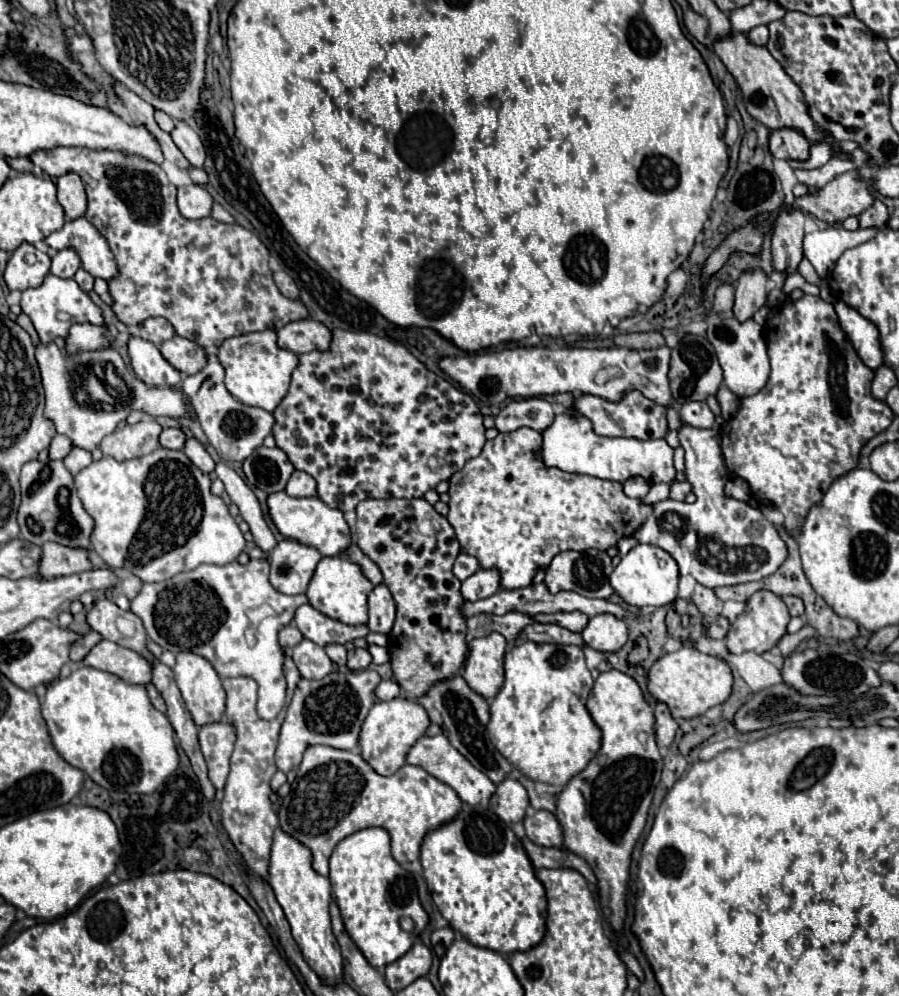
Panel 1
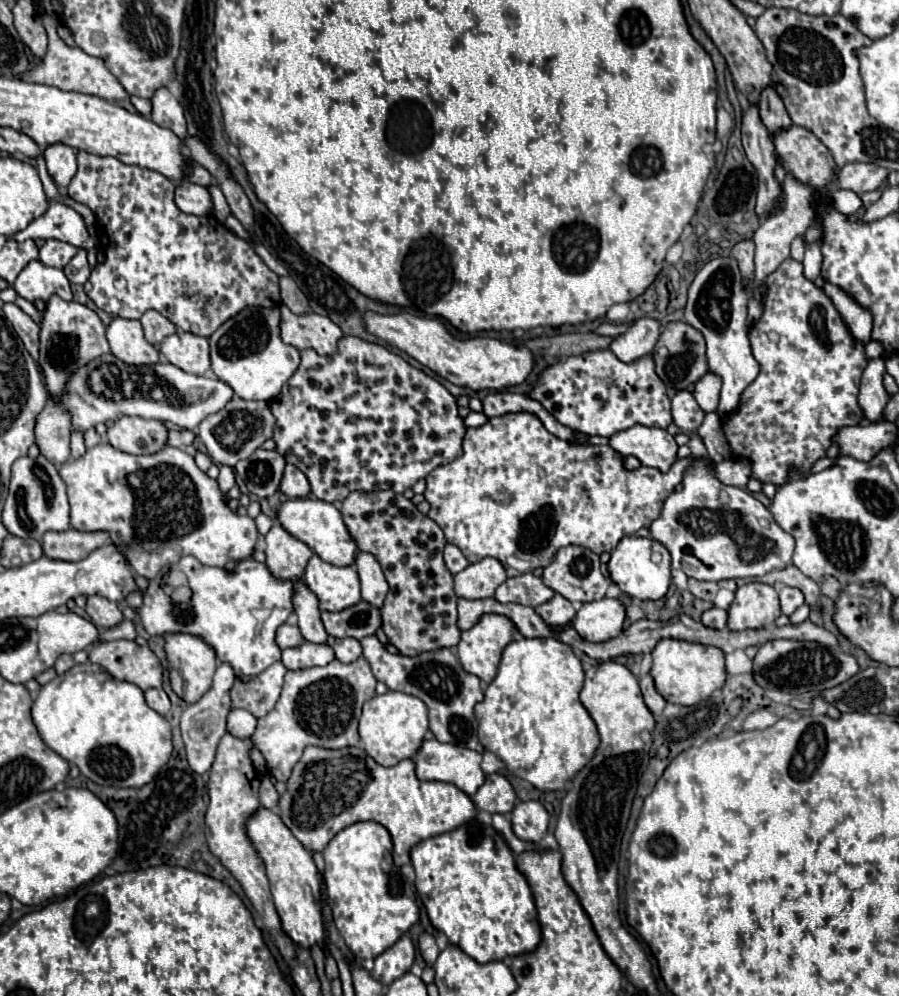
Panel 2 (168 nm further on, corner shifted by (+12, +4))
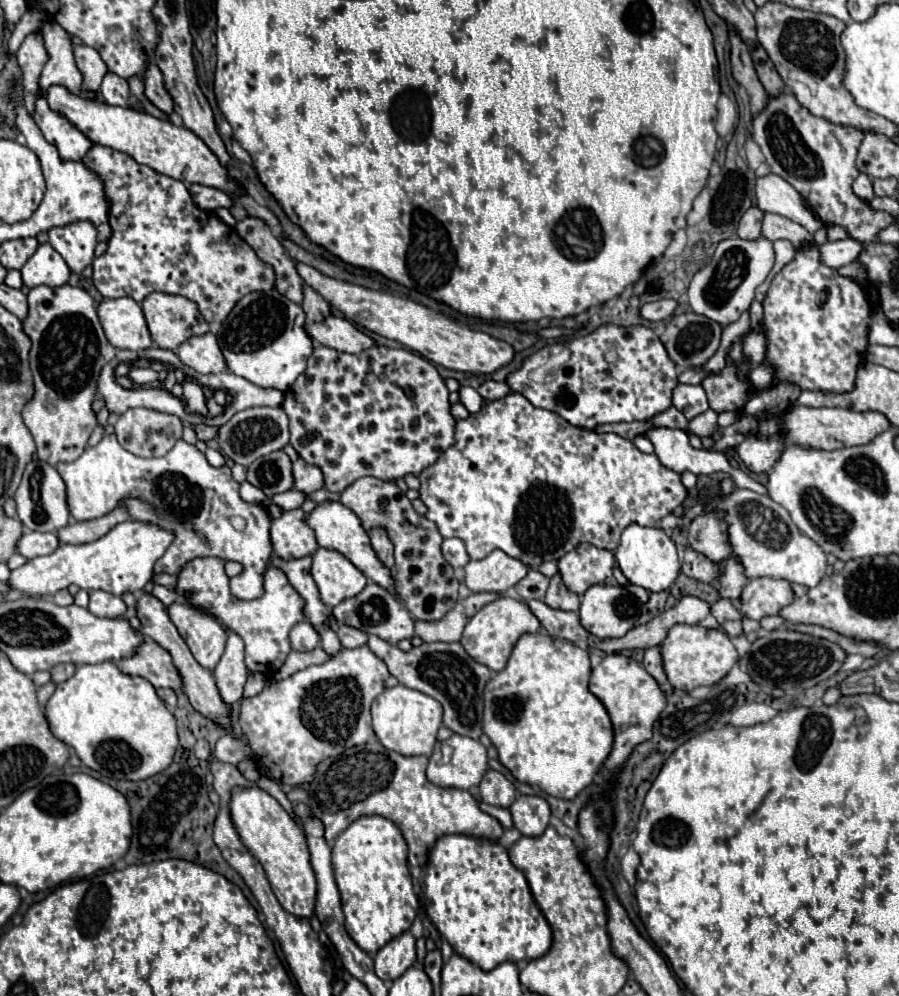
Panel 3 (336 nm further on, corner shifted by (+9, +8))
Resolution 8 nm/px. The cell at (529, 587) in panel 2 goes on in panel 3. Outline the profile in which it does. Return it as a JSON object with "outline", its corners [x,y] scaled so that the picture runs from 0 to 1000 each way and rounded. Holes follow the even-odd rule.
{"outline":[[[588,572],[588,576],[575,584],[573,592],[575,598],[582,602],[604,602],[608,588],[611,588],[611,580],[606,580],[597,572]]]}

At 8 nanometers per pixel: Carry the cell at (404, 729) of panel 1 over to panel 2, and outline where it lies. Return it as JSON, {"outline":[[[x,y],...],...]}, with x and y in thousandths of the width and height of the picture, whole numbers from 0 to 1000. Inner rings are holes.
{"outline":[[[432,693],[429,697],[416,699],[405,707],[398,735],[400,735],[403,751],[412,761],[416,761],[423,769],[429,769],[429,771],[438,769],[445,763],[458,761],[465,755],[472,743],[472,737],[476,735],[474,707],[463,699]]]}

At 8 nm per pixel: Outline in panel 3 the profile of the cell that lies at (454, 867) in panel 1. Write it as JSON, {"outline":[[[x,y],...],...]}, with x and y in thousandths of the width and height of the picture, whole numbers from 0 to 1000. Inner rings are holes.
{"outline":[[[515,837],[488,841],[479,851],[477,867],[469,876],[467,887],[472,901],[475,902],[475,920],[486,930],[488,938],[504,950],[511,960],[517,960],[539,976],[548,974],[557,966],[588,966],[602,962],[613,952],[613,932],[595,908],[582,876],[568,867],[564,853],[553,845],[531,843]]]}

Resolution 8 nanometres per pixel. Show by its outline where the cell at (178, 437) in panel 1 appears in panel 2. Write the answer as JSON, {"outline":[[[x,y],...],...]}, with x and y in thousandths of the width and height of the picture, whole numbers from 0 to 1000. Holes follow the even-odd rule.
{"outline":[[[187,432],[185,446],[196,448],[196,450],[205,450],[205,448],[214,446],[214,442],[216,442],[216,434],[211,434],[211,432]]]}

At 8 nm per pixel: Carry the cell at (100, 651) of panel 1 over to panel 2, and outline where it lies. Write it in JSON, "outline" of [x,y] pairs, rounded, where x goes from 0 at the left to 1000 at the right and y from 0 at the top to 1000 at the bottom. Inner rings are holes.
{"outline":[[[145,643],[111,645],[98,653],[98,661],[127,681],[151,687],[158,693],[180,689],[182,671],[165,649],[156,649]]]}

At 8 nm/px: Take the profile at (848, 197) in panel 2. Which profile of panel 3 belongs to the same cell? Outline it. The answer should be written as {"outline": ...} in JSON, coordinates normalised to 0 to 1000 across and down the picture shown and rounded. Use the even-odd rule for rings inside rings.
{"outline":[[[958,173],[956,179],[951,181],[949,191],[951,191],[951,195],[953,195],[958,201],[962,201],[962,203],[969,203],[969,201],[973,199],[973,195],[971,195],[971,187],[969,187],[969,179],[962,177],[960,173]]]}

